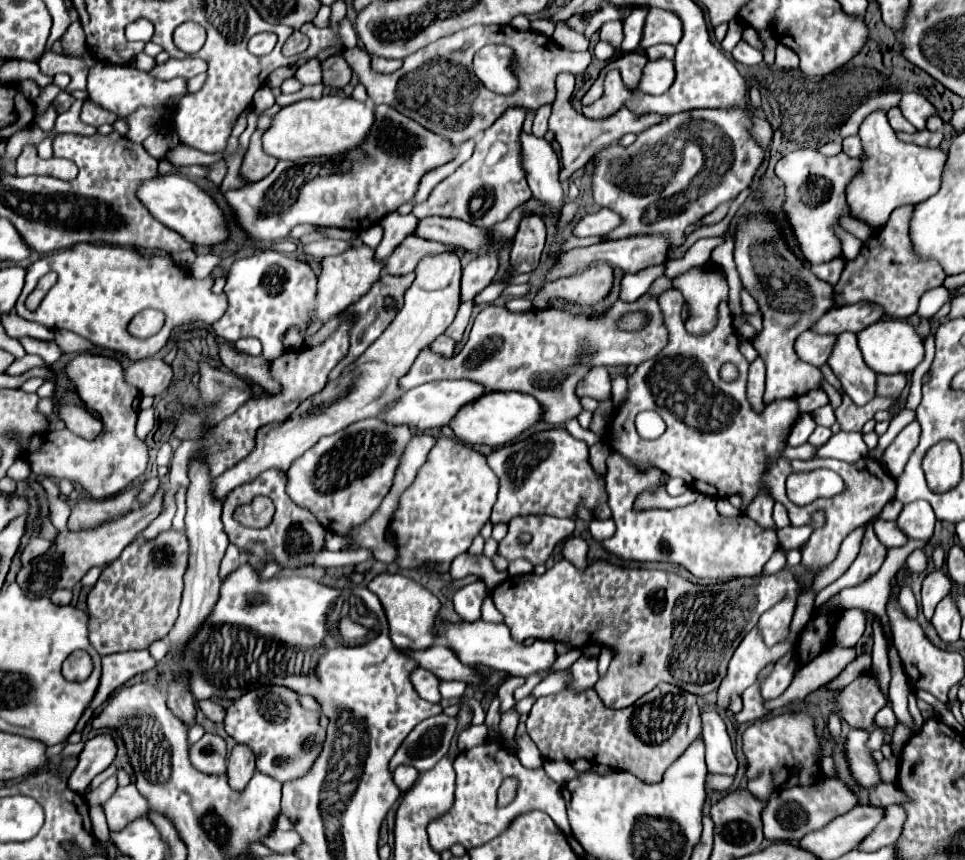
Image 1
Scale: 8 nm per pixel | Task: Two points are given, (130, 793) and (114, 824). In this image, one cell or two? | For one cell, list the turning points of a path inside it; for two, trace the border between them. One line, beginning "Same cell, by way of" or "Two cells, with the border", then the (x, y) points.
Same cell, by way of (119, 807)

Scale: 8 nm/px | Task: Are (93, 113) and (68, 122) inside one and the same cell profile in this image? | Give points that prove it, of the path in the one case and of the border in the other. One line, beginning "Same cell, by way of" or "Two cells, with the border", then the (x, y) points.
Two cells, with the border (84, 99), (84, 104), (80, 113), (80, 119), (84, 123), (97, 127)

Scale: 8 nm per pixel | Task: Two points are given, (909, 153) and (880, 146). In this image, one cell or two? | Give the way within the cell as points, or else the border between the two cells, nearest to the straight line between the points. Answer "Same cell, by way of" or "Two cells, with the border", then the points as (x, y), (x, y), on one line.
Same cell, by way of (895, 149)

